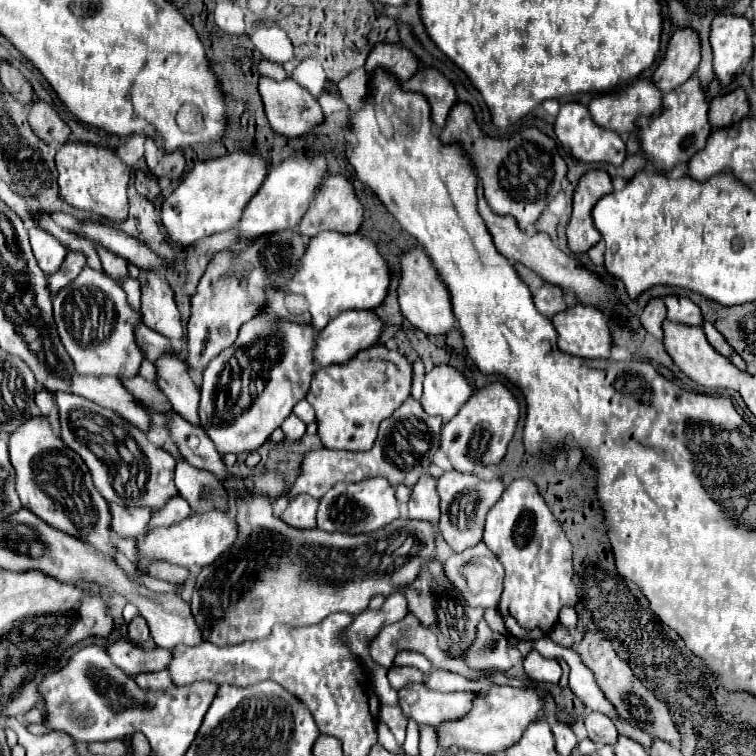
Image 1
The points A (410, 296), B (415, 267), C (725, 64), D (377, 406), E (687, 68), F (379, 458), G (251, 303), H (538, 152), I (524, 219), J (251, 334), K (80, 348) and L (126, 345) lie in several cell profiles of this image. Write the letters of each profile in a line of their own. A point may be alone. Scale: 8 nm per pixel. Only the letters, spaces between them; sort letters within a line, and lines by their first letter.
A B
C
D
E
F
G
H I
J
K L

